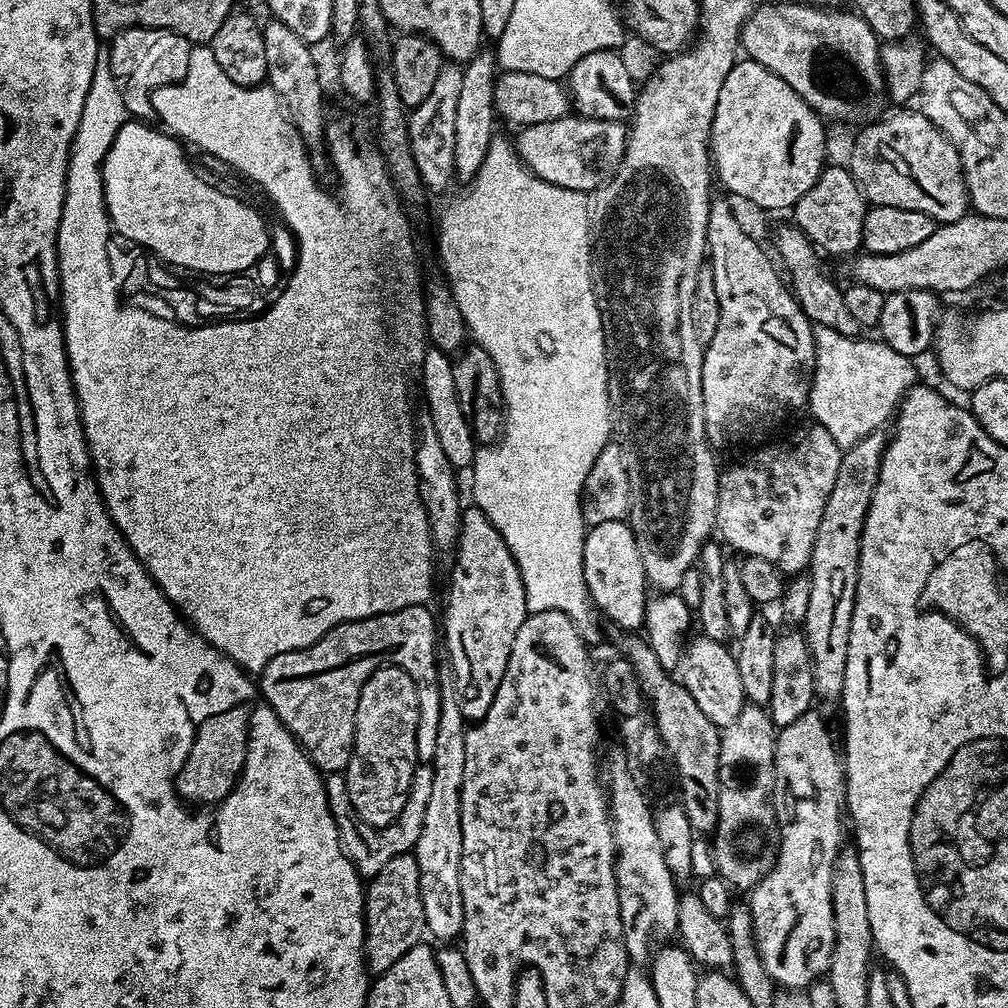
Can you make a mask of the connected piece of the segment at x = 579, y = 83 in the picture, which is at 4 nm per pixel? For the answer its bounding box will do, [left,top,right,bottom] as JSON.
[566,48,638,121]

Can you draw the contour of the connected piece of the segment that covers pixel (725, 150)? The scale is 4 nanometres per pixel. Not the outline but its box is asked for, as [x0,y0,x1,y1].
[710,58,826,209]

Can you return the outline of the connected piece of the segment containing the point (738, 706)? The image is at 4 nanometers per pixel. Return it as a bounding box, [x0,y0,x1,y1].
[682,634,746,730]

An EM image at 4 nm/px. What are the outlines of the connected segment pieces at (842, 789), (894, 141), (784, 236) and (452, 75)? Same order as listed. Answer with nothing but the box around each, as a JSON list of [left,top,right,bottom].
[[750,710,846,990],[850,110,970,224],[772,223,861,336],[408,62,464,193]]

